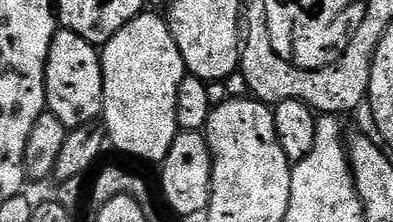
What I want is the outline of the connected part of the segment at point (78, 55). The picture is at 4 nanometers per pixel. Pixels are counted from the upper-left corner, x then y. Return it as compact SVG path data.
M63 27L57 28L50 43L44 76L46 109L69 131L77 129L79 125L91 125L101 116L104 108L104 76L100 58L97 46L82 39L82 35L74 35L74 31Z

